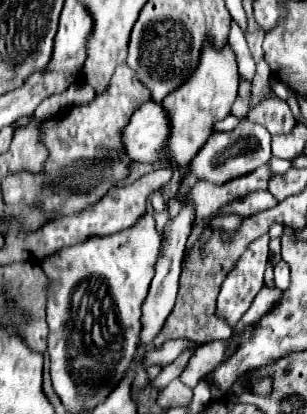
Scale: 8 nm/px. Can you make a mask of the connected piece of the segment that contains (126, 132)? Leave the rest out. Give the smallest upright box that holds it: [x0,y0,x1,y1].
[121,100,167,164]

